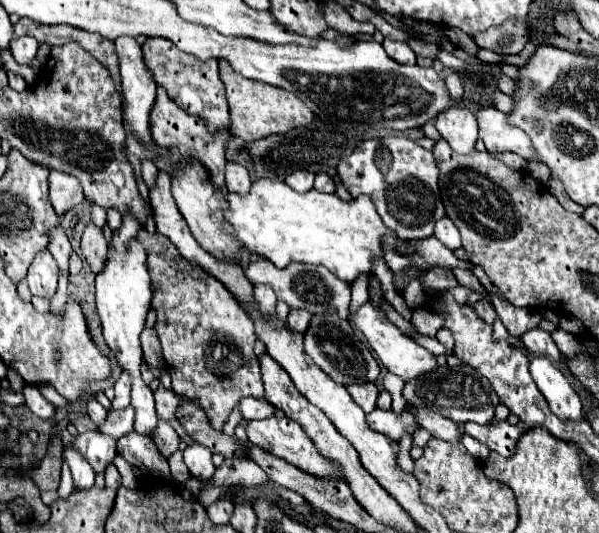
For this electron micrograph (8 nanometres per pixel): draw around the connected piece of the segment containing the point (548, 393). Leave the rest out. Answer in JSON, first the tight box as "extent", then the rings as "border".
{"extent":[529,356,583,422],"border":[[[535,356],[531,360],[529,370],[539,392],[545,396],[555,416],[559,416],[565,422],[579,422],[583,418],[581,400],[577,392],[547,356]]]}

